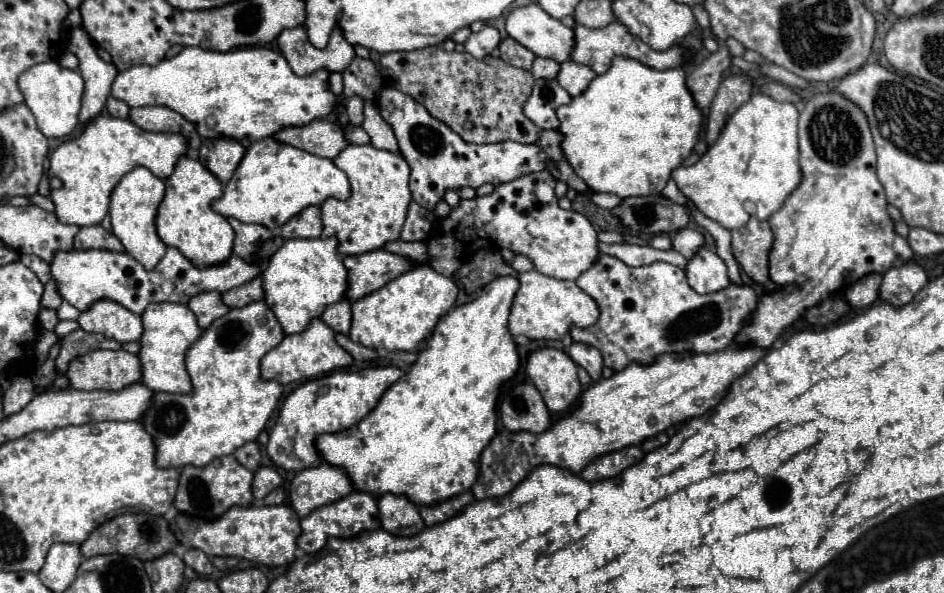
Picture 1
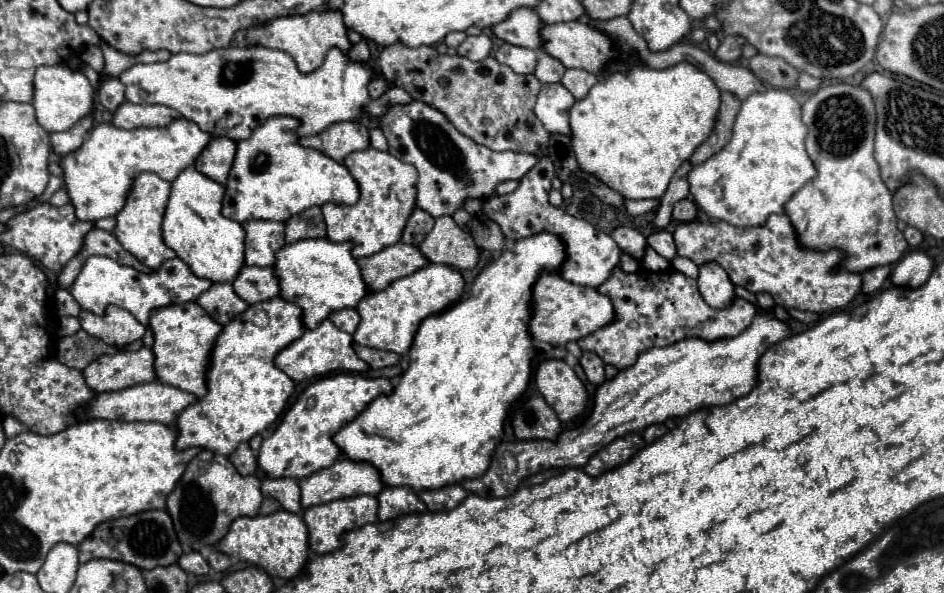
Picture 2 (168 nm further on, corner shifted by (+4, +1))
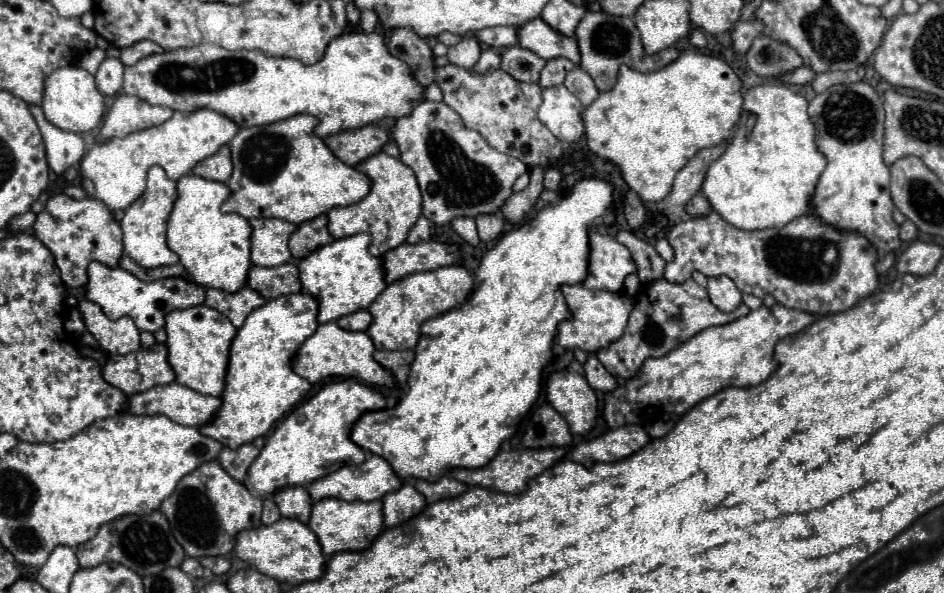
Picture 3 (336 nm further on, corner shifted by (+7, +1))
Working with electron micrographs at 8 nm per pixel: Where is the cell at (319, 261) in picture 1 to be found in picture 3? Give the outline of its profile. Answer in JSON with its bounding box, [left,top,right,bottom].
[296,234,386,324]

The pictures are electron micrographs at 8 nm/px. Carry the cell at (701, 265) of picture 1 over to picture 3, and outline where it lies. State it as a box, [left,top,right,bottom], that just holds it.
[706,276,742,312]

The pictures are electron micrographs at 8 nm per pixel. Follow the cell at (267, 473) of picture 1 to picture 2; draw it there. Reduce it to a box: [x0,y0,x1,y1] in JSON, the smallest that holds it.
[261,478,303,514]

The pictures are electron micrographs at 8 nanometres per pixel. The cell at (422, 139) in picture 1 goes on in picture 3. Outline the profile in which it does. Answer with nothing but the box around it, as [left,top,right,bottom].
[390,102,528,226]

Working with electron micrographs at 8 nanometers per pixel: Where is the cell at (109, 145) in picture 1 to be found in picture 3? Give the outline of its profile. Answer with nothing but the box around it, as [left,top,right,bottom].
[80,110,238,212]

